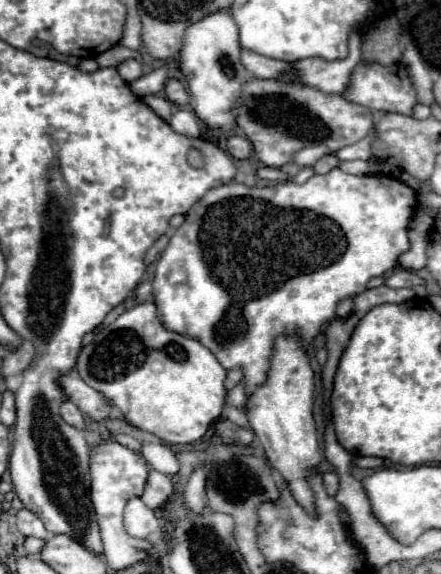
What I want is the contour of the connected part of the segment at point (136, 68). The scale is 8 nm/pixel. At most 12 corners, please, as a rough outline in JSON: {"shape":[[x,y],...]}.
{"shape":[[125,59],[115,69],[127,83],[141,77],[141,63]]}

